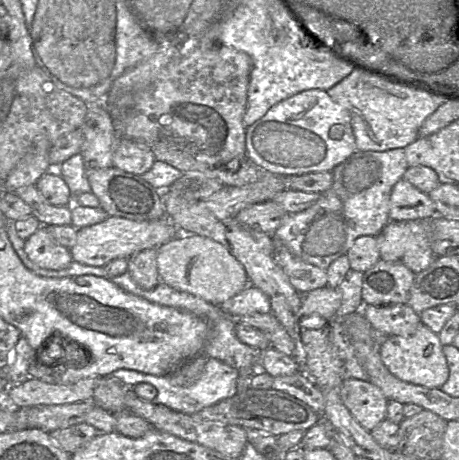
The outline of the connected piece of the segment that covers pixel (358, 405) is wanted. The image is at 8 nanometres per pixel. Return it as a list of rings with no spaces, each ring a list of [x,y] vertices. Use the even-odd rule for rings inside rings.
[[[345,379],[338,388],[338,394],[343,405],[366,430],[373,430],[386,419],[389,400],[369,381]]]

